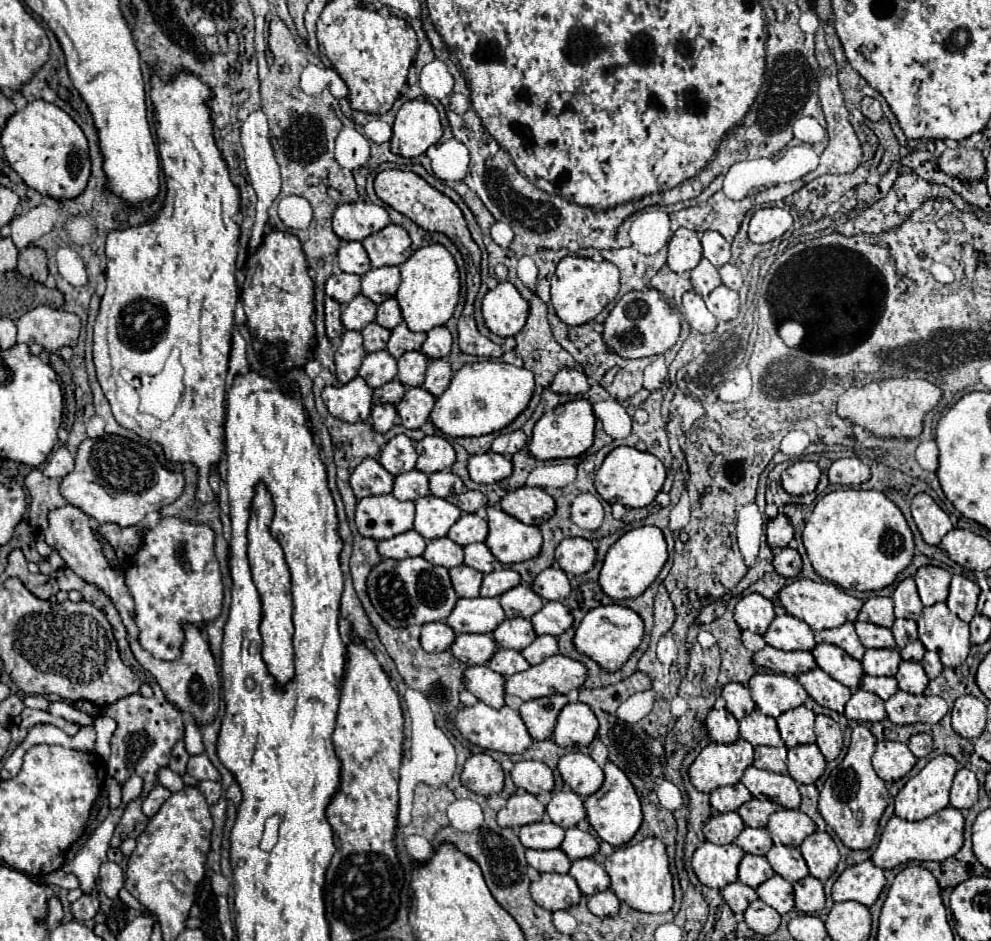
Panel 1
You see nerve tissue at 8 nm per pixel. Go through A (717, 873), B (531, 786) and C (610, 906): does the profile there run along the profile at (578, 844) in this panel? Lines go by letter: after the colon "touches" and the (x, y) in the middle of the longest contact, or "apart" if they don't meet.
A: apart
B: apart
C: apart

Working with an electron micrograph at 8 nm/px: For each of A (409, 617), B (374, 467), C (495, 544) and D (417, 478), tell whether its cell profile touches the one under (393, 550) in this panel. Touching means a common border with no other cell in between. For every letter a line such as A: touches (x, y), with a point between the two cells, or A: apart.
A: touches (403, 558)
B: apart
C: apart
D: apart

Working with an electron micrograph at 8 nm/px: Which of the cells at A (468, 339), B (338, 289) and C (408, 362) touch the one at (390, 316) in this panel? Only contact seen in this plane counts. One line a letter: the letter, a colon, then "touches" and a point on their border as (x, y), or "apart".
A: apart
B: apart
C: apart

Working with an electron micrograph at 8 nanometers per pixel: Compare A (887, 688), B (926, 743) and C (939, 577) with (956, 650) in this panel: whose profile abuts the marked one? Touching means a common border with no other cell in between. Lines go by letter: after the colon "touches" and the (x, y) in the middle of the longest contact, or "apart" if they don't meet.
A: apart
B: apart
C: touches (934, 604)

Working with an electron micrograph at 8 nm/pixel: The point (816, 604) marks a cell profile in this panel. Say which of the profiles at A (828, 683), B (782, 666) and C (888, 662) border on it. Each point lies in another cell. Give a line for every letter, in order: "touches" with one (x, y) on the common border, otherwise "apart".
A: apart
B: apart
C: apart

